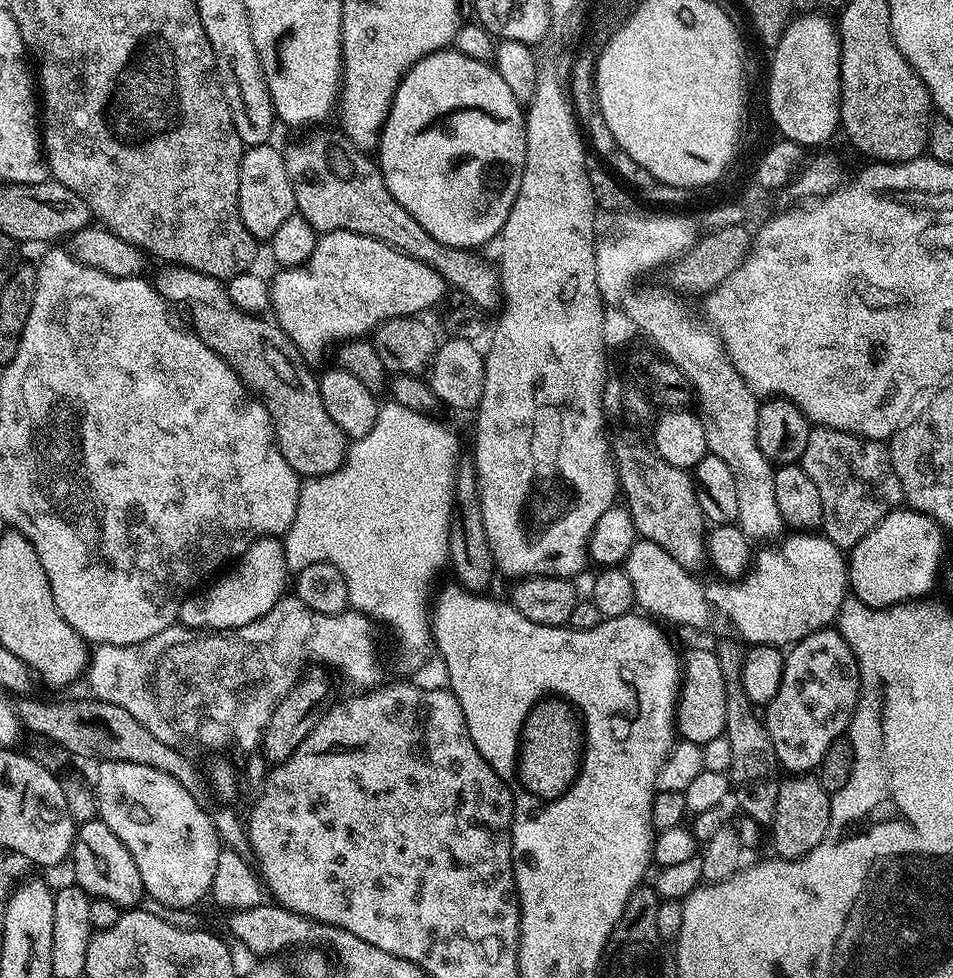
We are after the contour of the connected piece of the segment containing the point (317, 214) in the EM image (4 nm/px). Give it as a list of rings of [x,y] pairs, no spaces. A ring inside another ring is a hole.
[[[316,132],[283,149],[286,174],[290,174],[294,186],[297,213],[306,218],[318,234],[353,232],[381,240],[410,258],[429,264],[443,278],[445,285],[452,287],[453,284],[464,295],[461,297],[465,301],[485,310],[491,310],[495,304],[497,307],[502,300],[497,269],[486,264],[475,251],[445,246],[430,238],[430,234],[426,234],[426,230],[398,206],[380,173],[379,163],[337,136]]]

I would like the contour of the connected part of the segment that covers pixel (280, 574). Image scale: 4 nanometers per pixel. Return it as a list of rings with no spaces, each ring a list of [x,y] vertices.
[[[261,536],[260,539],[253,540],[227,571],[217,575],[203,590],[193,591],[180,603],[179,623],[183,627],[197,630],[246,626],[262,618],[270,606],[279,602],[280,597],[285,595],[287,588],[284,587],[287,584],[289,587],[290,573],[283,543],[274,536]]]

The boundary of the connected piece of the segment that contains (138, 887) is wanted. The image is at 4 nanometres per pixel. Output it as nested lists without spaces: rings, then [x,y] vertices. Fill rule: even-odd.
[[[99,818],[81,823],[76,829],[76,841],[72,844],[70,865],[75,883],[92,898],[106,898],[106,902],[114,902],[122,910],[131,910],[145,899],[142,886],[142,874],[138,874],[138,866],[134,866],[134,858],[130,858],[130,850],[122,846],[118,834],[106,826]]]

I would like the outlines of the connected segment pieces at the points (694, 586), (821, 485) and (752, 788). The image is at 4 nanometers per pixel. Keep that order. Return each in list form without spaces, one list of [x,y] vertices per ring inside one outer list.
[[[637,539],[622,567],[630,582],[634,582],[637,605],[645,613],[653,617],[662,616],[666,620],[681,620],[684,624],[696,624],[703,618],[703,586],[692,577],[695,575],[689,569],[674,562],[674,558],[670,558],[670,554],[662,550],[662,546],[649,540]]]
[[[816,426],[810,438],[806,438],[806,450],[798,463],[806,470],[806,474],[810,474],[810,482],[814,482],[822,497],[823,535],[841,550],[851,550],[858,542],[862,542],[862,538],[866,538],[866,534],[870,534],[870,530],[874,530],[874,526],[878,526],[878,522],[882,522],[882,518],[886,518],[886,514],[901,507],[904,491],[898,482],[898,474],[894,474],[887,447],[881,441],[866,440],[854,432],[839,432],[833,428]]]
[[[734,638],[718,641],[714,644],[714,651],[718,658],[718,667],[722,670],[722,678],[726,681],[726,726],[723,736],[730,742],[730,766],[726,773],[730,781],[730,792],[734,800],[736,796],[736,804],[743,815],[757,820],[762,826],[768,826],[771,825],[778,806],[782,767],[765,721],[754,714],[756,705],[750,702],[750,698],[746,698],[746,690],[742,686],[746,648],[739,639]]]

